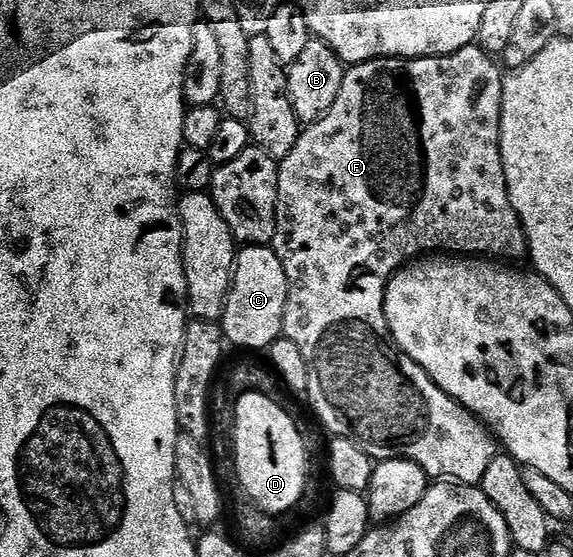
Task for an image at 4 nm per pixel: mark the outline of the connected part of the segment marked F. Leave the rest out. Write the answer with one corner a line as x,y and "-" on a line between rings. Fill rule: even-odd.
471,44
460,48
451,54
442,54
438,58
377,58
371,62
360,62
351,65
344,76
344,84
340,84
340,96
336,96
336,104
332,104
332,108
328,108
328,112
321,120
316,123
307,125
301,131
296,140
296,148
292,148
292,152
288,152
288,156
284,156
278,162
278,215
276,216
276,236
272,243
272,248
276,252
276,256
280,256
280,260
284,264
284,272
288,276
288,284
290,291
288,292
288,304
284,312
284,324
282,325
282,333
288,340
292,340
292,344
296,344
296,348
300,348
300,353
304,355
304,360
308,364
308,388
306,394
310,402
314,405
314,410
318,413
318,418
331,431
331,435
347,438
357,444
365,454
372,460
378,462
387,462
393,458
403,458
404,460
412,460
416,464
420,464
420,468
424,468
424,472
434,480
453,480
463,486
478,486
481,483
484,472
488,472
488,464
492,464
496,453
496,439
488,429
486,423
479,420
475,414
457,402
455,398
449,398
446,393
439,388
435,382
428,376
428,372
424,372
424,368
420,368
420,364
416,364
416,360
412,360
412,356
408,356
398,347
398,342
392,336
392,332
388,328
388,316
384,312
384,304
386,303
386,286
390,283
390,279
407,265
411,260
417,259
419,256
430,256
435,252
445,252
450,256
485,256
490,260
514,260
510,258
527,257
530,245
526,239
526,229
522,227
522,221
518,218
516,208
512,208
510,197
508,196
508,184
504,176
504,164
502,163
502,149
500,148
500,140
502,138
502,83
504,81
504,70
501,65
491,55
485,54
476,44

